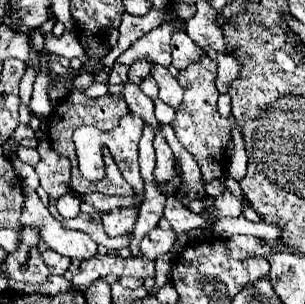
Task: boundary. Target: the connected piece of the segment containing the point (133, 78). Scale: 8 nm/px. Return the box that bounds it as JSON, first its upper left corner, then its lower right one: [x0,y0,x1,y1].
[128,60,152,84]

